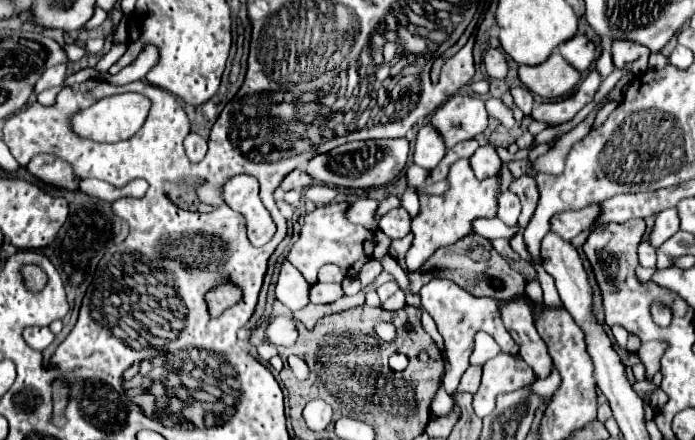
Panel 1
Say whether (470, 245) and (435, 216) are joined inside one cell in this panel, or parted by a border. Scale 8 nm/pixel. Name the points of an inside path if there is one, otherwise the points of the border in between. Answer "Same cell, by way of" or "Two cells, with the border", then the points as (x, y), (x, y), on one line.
Two cells, with the border (409, 272), (419, 271), (419, 268), (439, 248), (450, 246), (473, 232)

